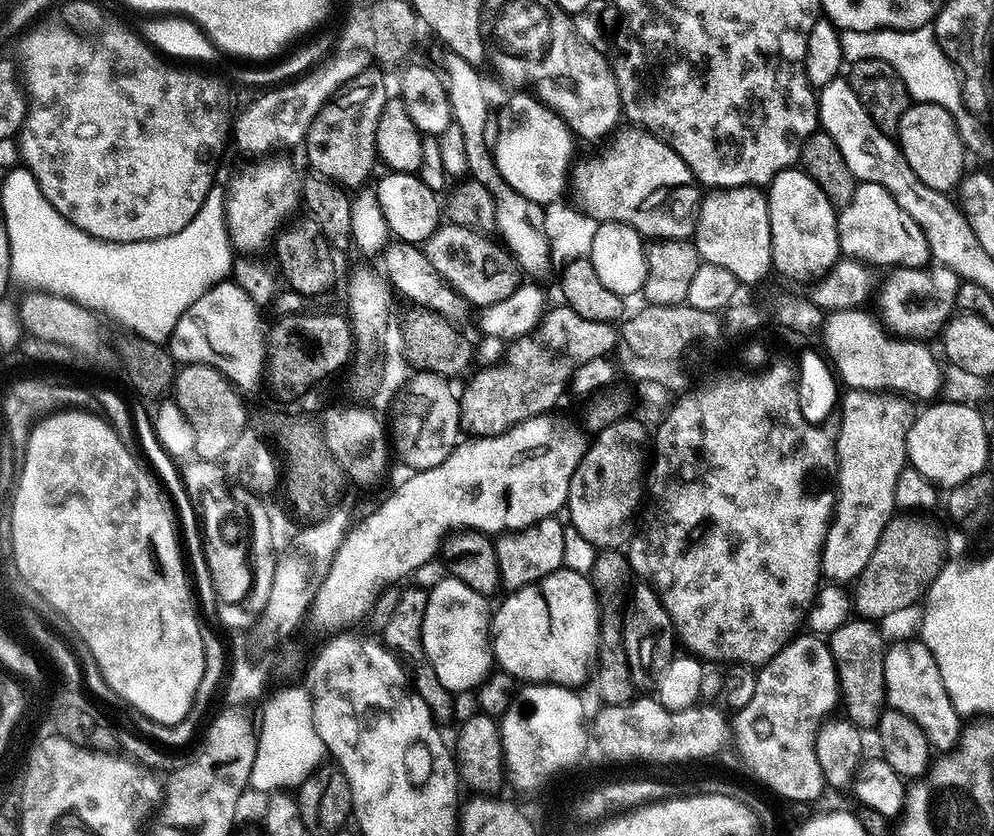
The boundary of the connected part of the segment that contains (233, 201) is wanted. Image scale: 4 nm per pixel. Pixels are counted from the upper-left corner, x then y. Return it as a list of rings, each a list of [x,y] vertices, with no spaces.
[[[260,160],[249,168],[244,168],[227,185],[227,200],[225,202],[225,222],[228,227],[228,237],[231,246],[237,253],[256,252],[268,244],[268,239],[288,220],[288,215],[302,204],[302,176],[296,173],[296,168],[288,160]]]

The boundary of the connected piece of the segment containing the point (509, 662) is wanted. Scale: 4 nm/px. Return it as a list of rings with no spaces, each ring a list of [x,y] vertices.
[[[562,566],[557,572],[507,595],[492,616],[490,635],[495,663],[520,682],[560,684],[563,688],[575,689],[587,676],[589,679],[600,651],[600,603],[596,601],[591,579],[585,573]]]

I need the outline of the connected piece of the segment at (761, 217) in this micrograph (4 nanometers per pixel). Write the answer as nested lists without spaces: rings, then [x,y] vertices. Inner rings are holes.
[[[756,186],[714,188],[705,191],[696,210],[694,243],[703,263],[730,270],[730,274],[734,274],[741,285],[758,283],[767,272],[773,271],[767,195]]]

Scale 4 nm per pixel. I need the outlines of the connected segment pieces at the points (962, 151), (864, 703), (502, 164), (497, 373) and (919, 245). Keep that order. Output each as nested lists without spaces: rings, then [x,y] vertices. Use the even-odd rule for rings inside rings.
[[[923,102],[909,103],[906,114],[902,114],[902,122],[898,129],[898,143],[906,162],[910,162],[910,170],[914,170],[914,174],[918,174],[918,178],[922,178],[926,186],[939,192],[951,193],[964,179],[966,149],[956,120],[949,114],[947,108]]]
[[[863,618],[849,619],[827,637],[828,649],[836,663],[836,682],[840,686],[843,715],[854,727],[875,729],[886,707],[884,694],[884,649],[886,640],[876,633],[877,625]]]
[[[516,94],[512,101],[504,108],[504,113],[499,113],[500,129],[498,130],[497,144],[494,149],[496,165],[502,174],[502,178],[506,178],[506,182],[510,186],[514,186],[514,190],[518,190],[518,194],[522,194],[528,200],[541,206],[555,204],[561,199],[560,194],[565,192],[566,183],[570,178],[570,163],[573,161],[572,156],[572,140],[574,134],[566,125],[560,116],[557,116],[551,108],[547,108],[541,104],[533,95]]]
[[[559,306],[553,310],[545,311],[541,316],[539,324],[528,333],[527,336],[520,336],[517,340],[511,341],[503,349],[502,360],[495,364],[482,367],[481,372],[471,373],[472,381],[464,388],[464,393],[459,393],[460,402],[460,427],[469,437],[497,436],[521,424],[523,420],[529,420],[535,416],[542,416],[551,413],[552,407],[560,400],[560,395],[565,395],[568,379],[590,358],[608,356],[615,349],[618,343],[618,332],[613,325],[600,322],[590,322],[567,306]]]
[[[857,183],[854,198],[850,198],[850,202],[839,209],[836,229],[841,253],[865,265],[924,268],[929,263],[926,234],[922,234],[918,222],[914,222],[914,218],[910,218],[910,214],[906,214],[898,202],[894,202],[892,195],[877,184]]]

